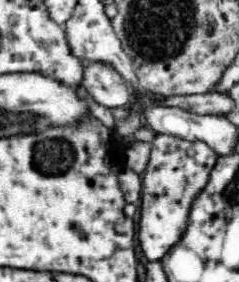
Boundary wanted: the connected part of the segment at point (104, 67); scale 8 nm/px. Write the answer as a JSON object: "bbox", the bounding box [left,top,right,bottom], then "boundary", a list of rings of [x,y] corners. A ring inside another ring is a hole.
{"bbox":[80,62,131,109],"boundary":[[[92,62],[84,67],[82,78],[80,88],[85,89],[99,105],[112,109],[131,101],[128,86],[109,63]]]}

